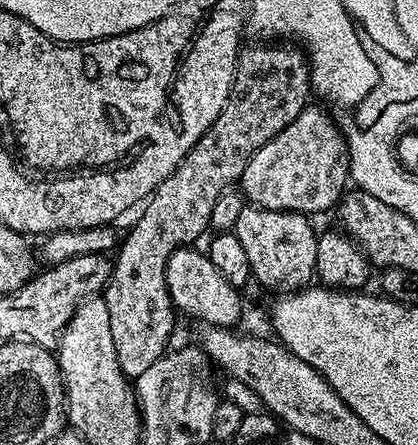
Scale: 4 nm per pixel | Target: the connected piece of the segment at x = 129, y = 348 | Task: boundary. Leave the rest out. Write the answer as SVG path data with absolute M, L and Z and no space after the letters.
M292 43L256 44L260 45L241 48L236 59L236 78L218 119L214 119L202 139L190 147L182 163L147 198L140 218L129 233L123 234L118 246L102 296L106 311L110 311L114 351L129 379L142 375L169 348L168 340L178 318L178 310L166 287L166 263L170 255L176 249L191 246L204 232L209 232L218 195L233 188L246 171L246 163L278 131L290 127L309 104L310 66L305 50Z

